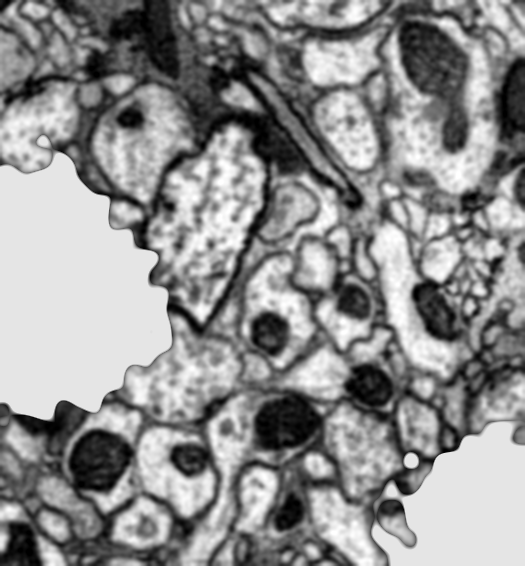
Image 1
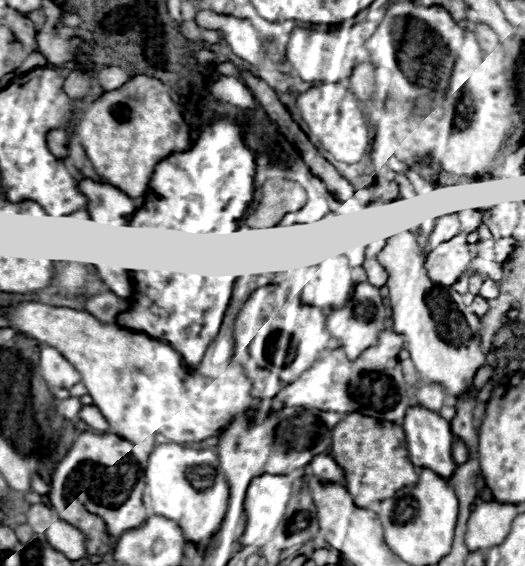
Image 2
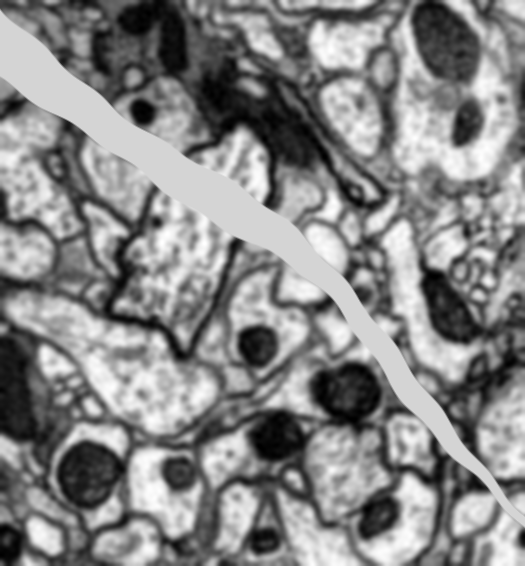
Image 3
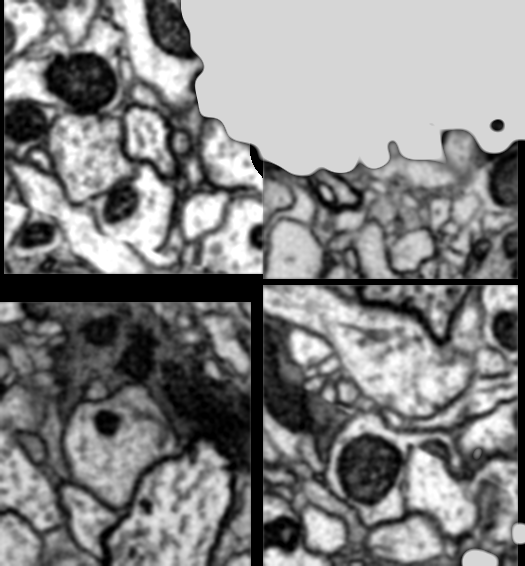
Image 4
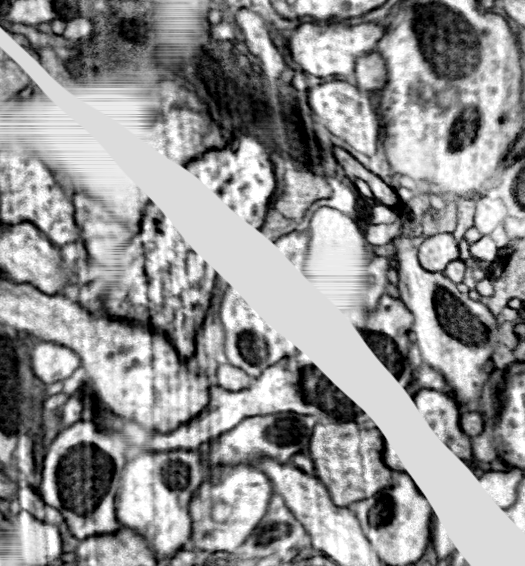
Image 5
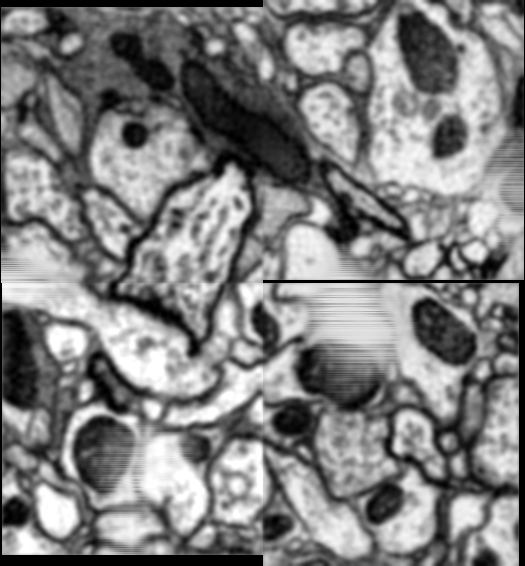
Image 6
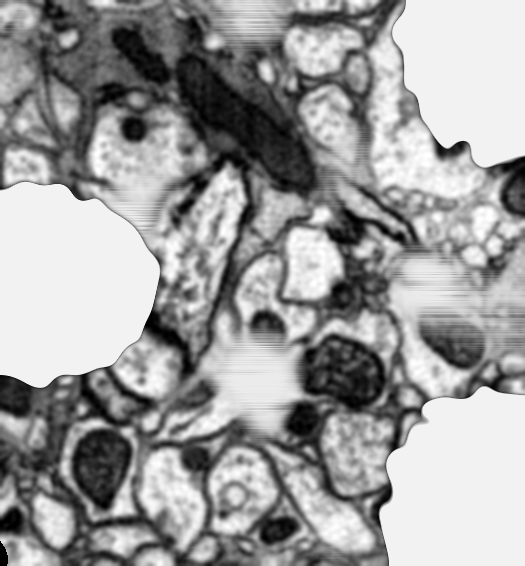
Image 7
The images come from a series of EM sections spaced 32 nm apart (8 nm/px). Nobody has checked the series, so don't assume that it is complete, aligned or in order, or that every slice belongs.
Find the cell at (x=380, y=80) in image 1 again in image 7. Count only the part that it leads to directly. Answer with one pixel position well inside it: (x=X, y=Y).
(x=357, y=76)

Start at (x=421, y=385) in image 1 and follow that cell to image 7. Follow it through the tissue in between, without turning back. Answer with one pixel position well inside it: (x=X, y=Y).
(x=407, y=398)

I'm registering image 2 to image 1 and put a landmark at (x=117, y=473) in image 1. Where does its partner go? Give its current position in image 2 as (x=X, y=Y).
(x=127, y=489)

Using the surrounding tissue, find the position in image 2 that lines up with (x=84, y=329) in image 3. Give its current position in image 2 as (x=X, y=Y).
(x=87, y=338)

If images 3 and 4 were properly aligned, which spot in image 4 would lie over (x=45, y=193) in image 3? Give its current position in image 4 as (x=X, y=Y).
(x=28, y=482)

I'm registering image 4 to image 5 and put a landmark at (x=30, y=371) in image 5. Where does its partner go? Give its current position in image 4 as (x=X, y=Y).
(x=284, y=357)

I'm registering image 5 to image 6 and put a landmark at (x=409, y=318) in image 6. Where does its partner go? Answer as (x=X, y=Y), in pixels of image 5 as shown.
(x=429, y=307)

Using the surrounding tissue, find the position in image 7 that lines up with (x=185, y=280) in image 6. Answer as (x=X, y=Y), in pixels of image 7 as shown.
(x=184, y=274)

